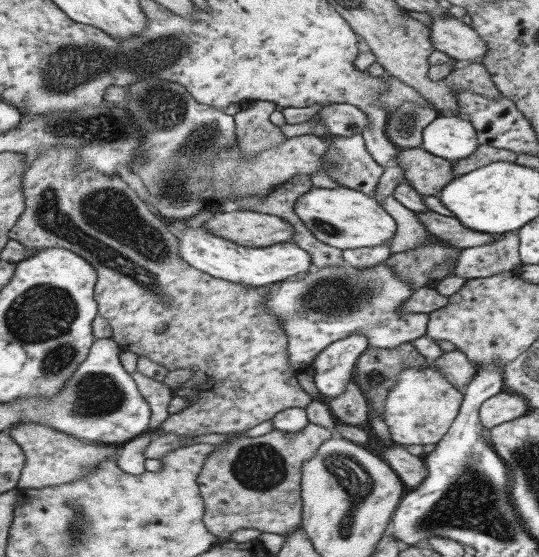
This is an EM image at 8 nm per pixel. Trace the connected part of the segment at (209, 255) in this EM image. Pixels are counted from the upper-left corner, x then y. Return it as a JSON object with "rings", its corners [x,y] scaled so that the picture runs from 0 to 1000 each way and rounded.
{"rings":[[[340,400],[327,402],[334,406],[334,418],[327,418],[325,424],[330,429],[328,461],[349,478],[395,499],[464,517],[488,515],[558,494],[577,478],[575,454],[557,447],[542,433],[512,436],[497,443],[453,443],[412,424],[401,424],[378,413],[375,406],[347,408]]]}

